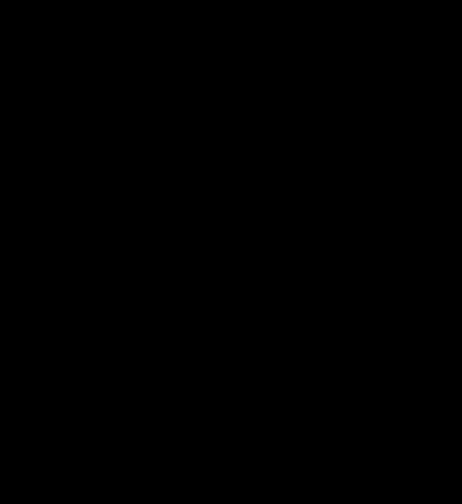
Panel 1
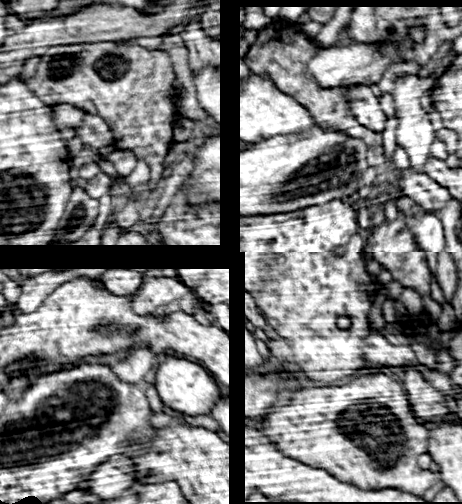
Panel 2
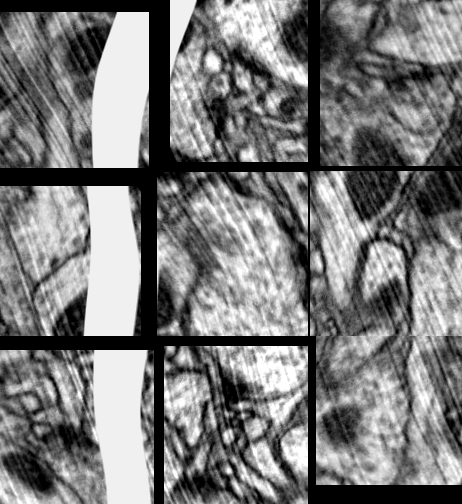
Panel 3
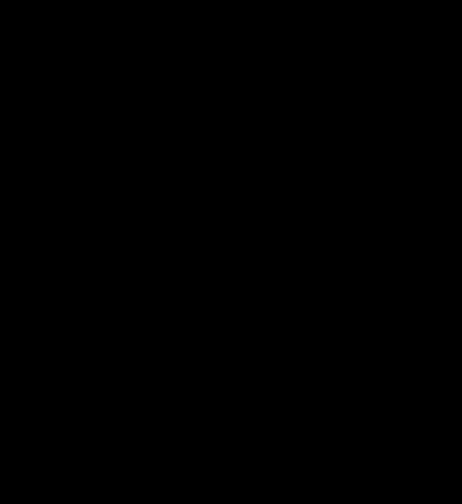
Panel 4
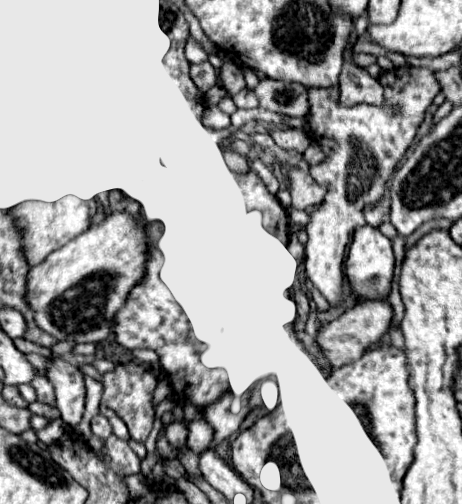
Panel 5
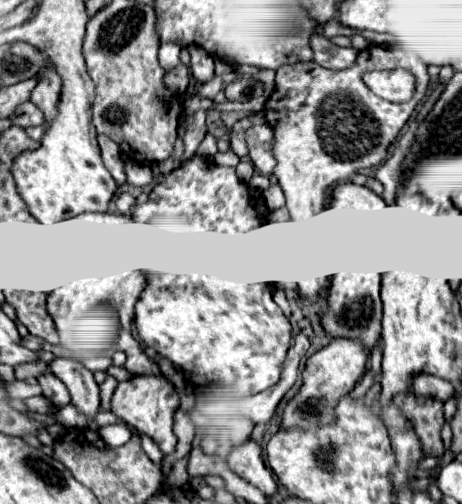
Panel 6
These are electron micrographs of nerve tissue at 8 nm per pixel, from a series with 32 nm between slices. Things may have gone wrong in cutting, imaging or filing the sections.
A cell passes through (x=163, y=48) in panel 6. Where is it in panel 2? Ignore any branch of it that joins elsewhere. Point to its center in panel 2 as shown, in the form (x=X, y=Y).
(x=69, y=114)

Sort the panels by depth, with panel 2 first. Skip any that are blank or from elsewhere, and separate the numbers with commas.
2, 5, 3, 6

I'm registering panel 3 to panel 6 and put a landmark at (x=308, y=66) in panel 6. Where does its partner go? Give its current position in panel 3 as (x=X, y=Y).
(x=338, y=93)

